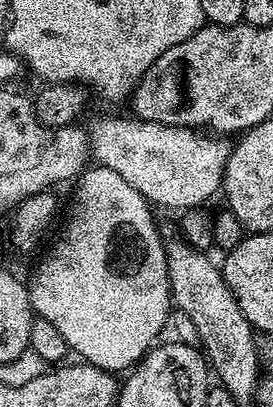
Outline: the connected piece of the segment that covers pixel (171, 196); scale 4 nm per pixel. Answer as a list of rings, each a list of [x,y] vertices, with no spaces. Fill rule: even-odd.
[[[106,116],[103,120],[94,120],[88,124],[88,139],[90,142],[90,149],[95,161],[101,167],[108,170],[116,170],[116,174],[120,174],[120,178],[124,178],[124,182],[128,182],[132,187],[138,191],[141,196],[146,199],[151,205],[157,206],[159,204],[162,208],[178,208],[177,210],[185,210],[188,208],[196,208],[205,205],[205,200],[210,200],[214,195],[219,195],[220,189],[223,187],[226,179],[226,163],[230,158],[231,145],[225,144],[225,139],[219,138],[214,134],[207,134],[205,131],[196,128],[177,128],[176,126],[168,126],[167,124],[156,124],[151,120],[140,120],[137,118],[129,118],[122,116]]]

